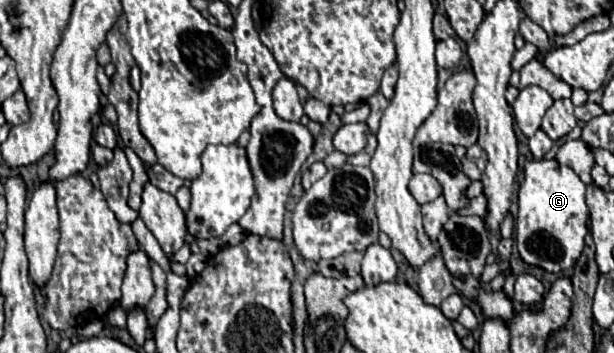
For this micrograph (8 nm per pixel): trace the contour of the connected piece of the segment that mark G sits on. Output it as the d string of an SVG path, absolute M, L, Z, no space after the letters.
M531 160L525 164L525 180L519 186L517 204L517 250L523 262L553 274L571 270L583 252L589 216L585 184L577 174L567 166L561 166L557 160Z

